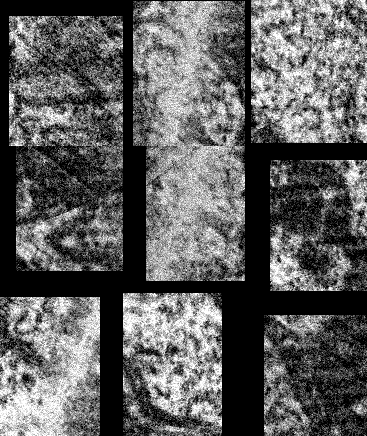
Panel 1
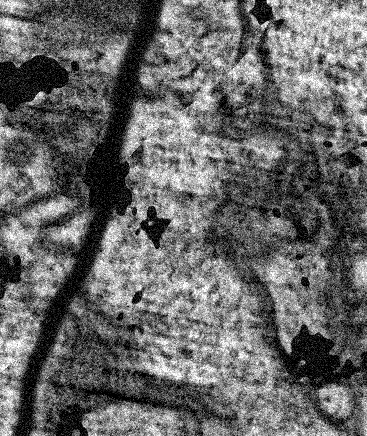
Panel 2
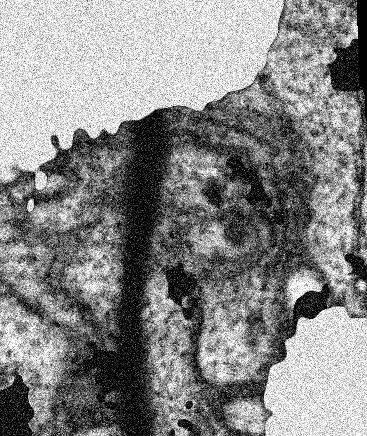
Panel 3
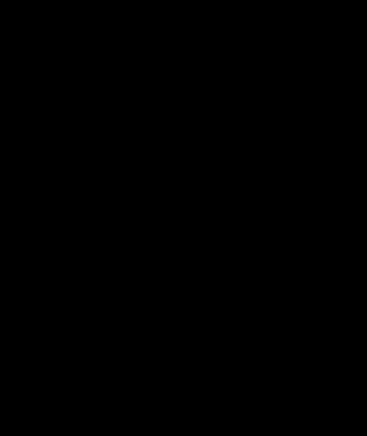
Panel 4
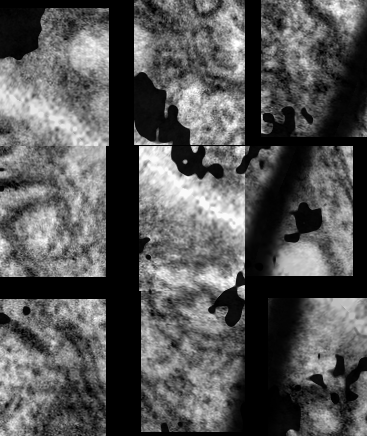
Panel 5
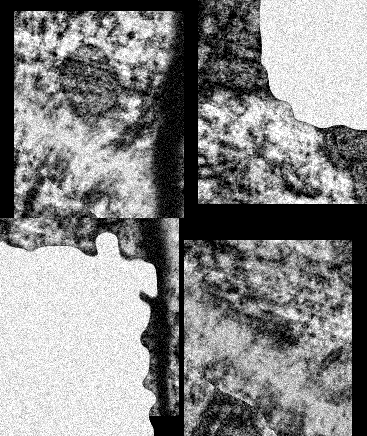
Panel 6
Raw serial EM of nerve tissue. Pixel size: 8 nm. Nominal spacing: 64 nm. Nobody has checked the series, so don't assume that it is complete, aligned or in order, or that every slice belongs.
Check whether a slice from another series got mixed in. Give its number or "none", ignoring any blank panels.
none

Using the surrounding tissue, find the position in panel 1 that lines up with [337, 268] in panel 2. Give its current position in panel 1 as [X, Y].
[366, 319]

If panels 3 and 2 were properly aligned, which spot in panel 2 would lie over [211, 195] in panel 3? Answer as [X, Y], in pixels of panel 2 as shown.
[273, 177]

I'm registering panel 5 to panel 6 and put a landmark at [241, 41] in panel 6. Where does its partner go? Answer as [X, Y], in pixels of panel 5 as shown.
[181, 13]

